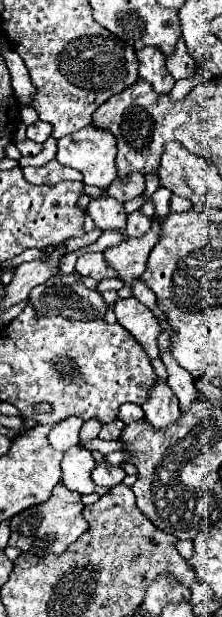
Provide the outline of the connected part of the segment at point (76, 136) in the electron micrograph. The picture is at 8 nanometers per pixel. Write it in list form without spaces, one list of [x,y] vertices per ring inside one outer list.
[[[87,125],[57,141],[57,161],[65,167],[73,167],[73,169],[81,171],[85,185],[95,185],[95,187],[107,189],[117,179],[115,155],[117,155],[115,137],[109,131],[97,129],[93,125]]]

